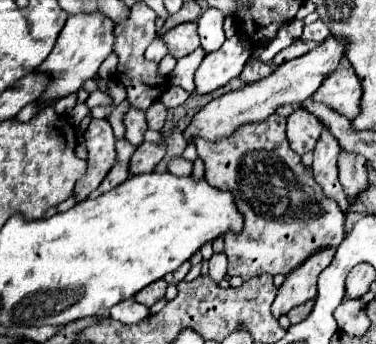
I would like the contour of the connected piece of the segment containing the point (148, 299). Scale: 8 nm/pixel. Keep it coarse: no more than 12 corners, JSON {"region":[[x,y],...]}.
{"region":[[164,280],[148,284],[140,290],[134,300],[144,306],[152,306],[164,298]]}

